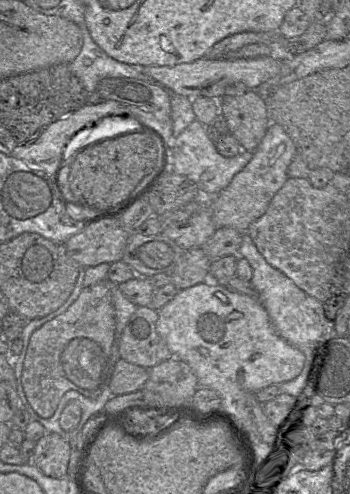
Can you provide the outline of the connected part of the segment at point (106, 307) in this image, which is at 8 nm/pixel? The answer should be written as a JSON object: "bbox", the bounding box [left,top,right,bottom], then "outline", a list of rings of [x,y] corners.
{"bbox":[22,280,119,418],"outline":[[[105,280],[84,287],[64,313],[44,323],[31,334],[22,368],[22,387],[35,413],[42,418],[49,418],[55,413],[61,397],[69,390],[78,391],[91,399],[98,397],[105,386],[109,386],[119,359],[115,310],[109,292],[109,282]]]}

